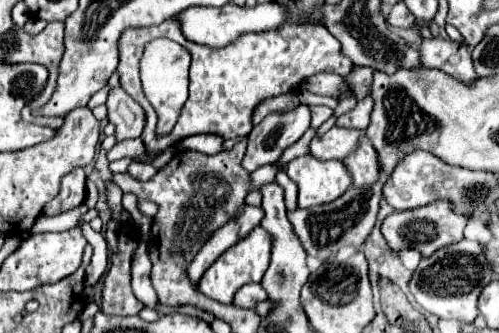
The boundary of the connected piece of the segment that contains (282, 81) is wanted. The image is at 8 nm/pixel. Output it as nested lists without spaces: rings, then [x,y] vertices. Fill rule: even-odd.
[[[172,17],[168,21],[164,21],[162,25],[156,27],[140,27],[140,29],[126,29],[120,37],[120,63],[118,63],[118,73],[120,73],[120,85],[124,87],[124,91],[136,99],[142,109],[146,111],[146,127],[142,133],[142,141],[146,145],[146,149],[150,151],[150,155],[156,155],[160,151],[164,151],[166,147],[174,145],[176,141],[194,135],[194,133],[216,133],[222,135],[224,139],[232,139],[232,137],[244,137],[250,133],[252,129],[252,111],[258,103],[282,95],[282,93],[292,93],[296,91],[304,79],[316,75],[316,73],[336,73],[340,77],[346,77],[352,71],[354,63],[350,63],[350,59],[346,59],[340,51],[340,43],[338,39],[324,27],[322,21],[284,21],[280,27],[270,29],[270,31],[262,31],[262,33],[246,33],[240,35],[238,41],[230,43],[228,47],[206,47],[206,45],[198,45],[198,43],[190,43],[188,39],[184,39],[178,19]],[[156,37],[166,37],[170,41],[176,41],[180,45],[184,45],[190,53],[192,53],[192,71],[190,71],[190,95],[188,101],[182,107],[182,113],[178,117],[178,123],[174,125],[174,129],[168,135],[156,135],[152,133],[152,105],[148,103],[144,91],[142,91],[142,83],[140,83],[140,73],[138,73],[138,63],[144,51],[144,43],[148,43],[150,39]]]

